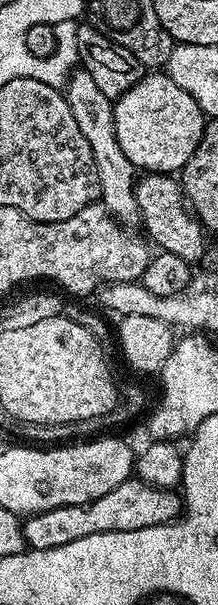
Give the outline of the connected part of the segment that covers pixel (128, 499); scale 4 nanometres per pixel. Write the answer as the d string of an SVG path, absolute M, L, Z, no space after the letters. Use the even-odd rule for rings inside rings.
M128 479L121 487L113 487L113 491L101 495L101 499L93 499L88 505L70 505L69 507L53 507L51 511L41 511L22 518L23 537L28 549L52 549L65 547L65 543L74 543L77 539L85 539L85 535L101 535L102 533L120 533L129 531L138 534L138 529L151 529L154 525L167 525L178 518L181 513L181 497L175 489L162 489L138 479Z

